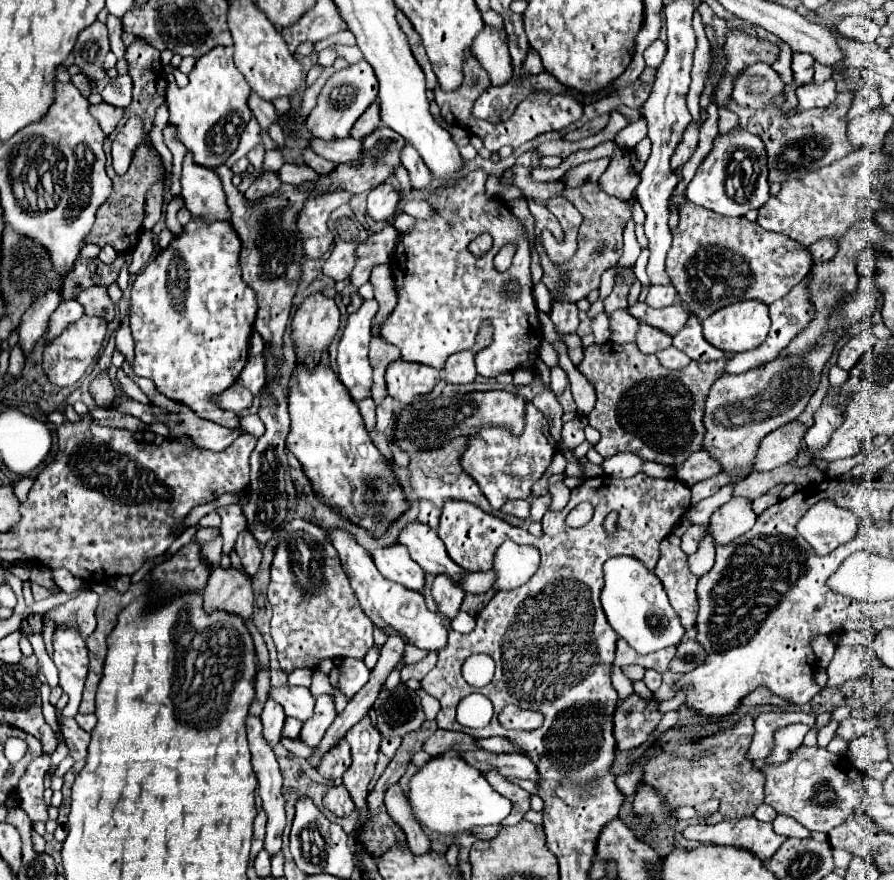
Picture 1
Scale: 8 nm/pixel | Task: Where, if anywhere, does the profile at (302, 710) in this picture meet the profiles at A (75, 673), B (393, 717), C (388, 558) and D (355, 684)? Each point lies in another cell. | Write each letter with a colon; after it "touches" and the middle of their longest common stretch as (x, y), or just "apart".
A: apart
B: apart
C: apart
D: apart

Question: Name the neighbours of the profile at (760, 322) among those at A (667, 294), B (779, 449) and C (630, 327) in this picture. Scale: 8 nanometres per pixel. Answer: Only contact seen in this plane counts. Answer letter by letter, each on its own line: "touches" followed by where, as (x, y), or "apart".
A: apart
B: apart
C: apart

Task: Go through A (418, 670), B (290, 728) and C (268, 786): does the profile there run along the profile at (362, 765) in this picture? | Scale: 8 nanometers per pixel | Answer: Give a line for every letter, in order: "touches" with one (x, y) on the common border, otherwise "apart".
A: apart
B: apart
C: apart

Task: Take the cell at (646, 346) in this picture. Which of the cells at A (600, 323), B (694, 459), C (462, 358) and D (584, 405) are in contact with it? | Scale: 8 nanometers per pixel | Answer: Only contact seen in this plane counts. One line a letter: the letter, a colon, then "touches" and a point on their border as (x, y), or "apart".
A: apart
B: apart
C: apart
D: apart

